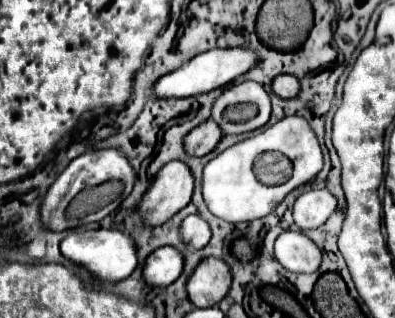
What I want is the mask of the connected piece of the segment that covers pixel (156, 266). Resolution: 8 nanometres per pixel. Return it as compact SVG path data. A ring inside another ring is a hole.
M173 246L157 248L145 262L145 268L143 268L145 282L151 286L173 284L183 272L183 266L185 266L183 260L185 258L181 256L181 252L177 252L177 248Z

